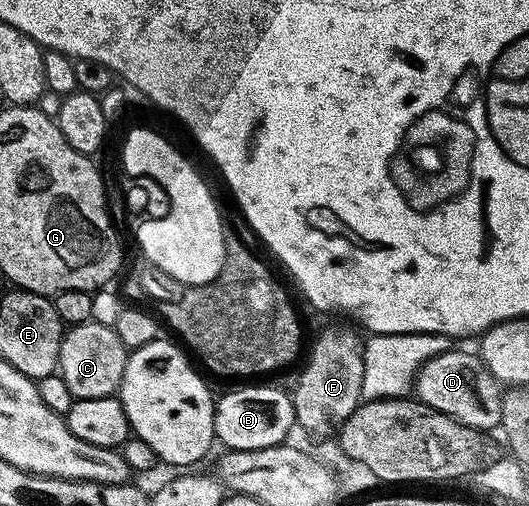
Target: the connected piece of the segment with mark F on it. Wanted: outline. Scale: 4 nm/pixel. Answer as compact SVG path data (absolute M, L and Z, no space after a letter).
M330 325L317 337L294 391L295 422L312 435L331 435L360 405L366 383L365 344L350 328Z

